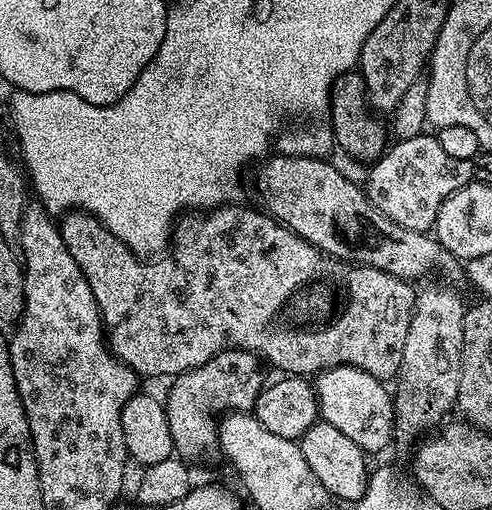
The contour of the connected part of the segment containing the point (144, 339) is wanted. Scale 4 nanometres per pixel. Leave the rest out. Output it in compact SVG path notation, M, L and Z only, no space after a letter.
M237 205L218 206L208 212L186 217L189 218L186 222L184 220L178 221L171 235L171 245L164 253L152 260L146 260L126 248L93 214L69 212L62 217L65 219L60 219L59 229L63 244L67 246L67 252L71 252L71 260L75 260L75 264L83 272L87 284L91 286L92 295L95 296L95 304L101 313L101 324L105 327L105 340L109 351L120 362L127 364L138 376L145 377L146 374L149 378L157 378L160 374L169 374L168 376L185 374L188 370L199 368L199 364L207 364L207 360L211 360L211 356L215 356L224 350L247 350L251 354L260 356L268 365L270 362L271 365L278 366L281 369L280 373L285 376L316 376L323 373L324 370L350 366L351 368L359 368L363 372L382 380L396 379L403 360L403 344L407 344L407 328L411 328L411 316L417 299L417 290L414 283L404 282L403 279L391 276L379 268L356 264L350 265L348 267L350 270L345 274L345 307L342 310L340 307L335 316L330 317L324 324L318 325L321 326L318 330L284 330L277 323L277 317L280 316L281 309L288 304L289 297L291 297L291 302L294 295L302 289L300 286L304 282L313 284L321 280L324 274L331 273L333 270L332 264L334 265L334 263L307 240L300 238L295 231L289 230L283 223L277 221L276 218L270 217L269 214L262 212L260 209L257 209L258 211L248 210L245 206Z

